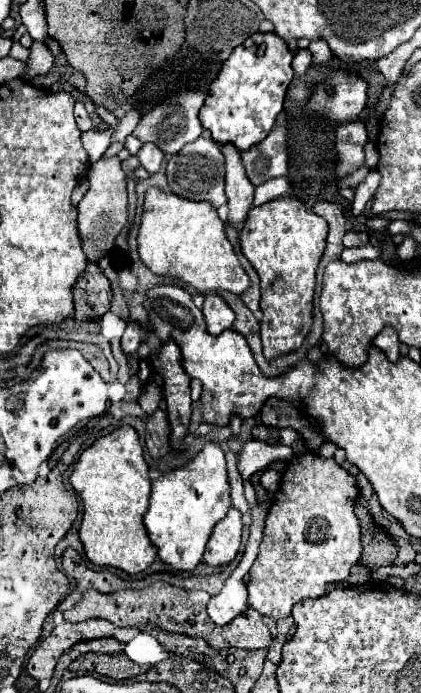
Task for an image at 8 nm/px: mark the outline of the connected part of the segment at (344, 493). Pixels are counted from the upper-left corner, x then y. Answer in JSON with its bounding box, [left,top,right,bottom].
[247,452,361,618]

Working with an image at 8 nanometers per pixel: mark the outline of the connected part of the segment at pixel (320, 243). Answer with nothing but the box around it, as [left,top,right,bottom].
[239,196,327,360]

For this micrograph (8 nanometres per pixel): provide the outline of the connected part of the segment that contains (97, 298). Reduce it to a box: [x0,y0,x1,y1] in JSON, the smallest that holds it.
[73,262,111,318]

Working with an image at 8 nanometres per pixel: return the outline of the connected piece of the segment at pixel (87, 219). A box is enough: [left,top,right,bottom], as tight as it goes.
[77,156,127,260]

